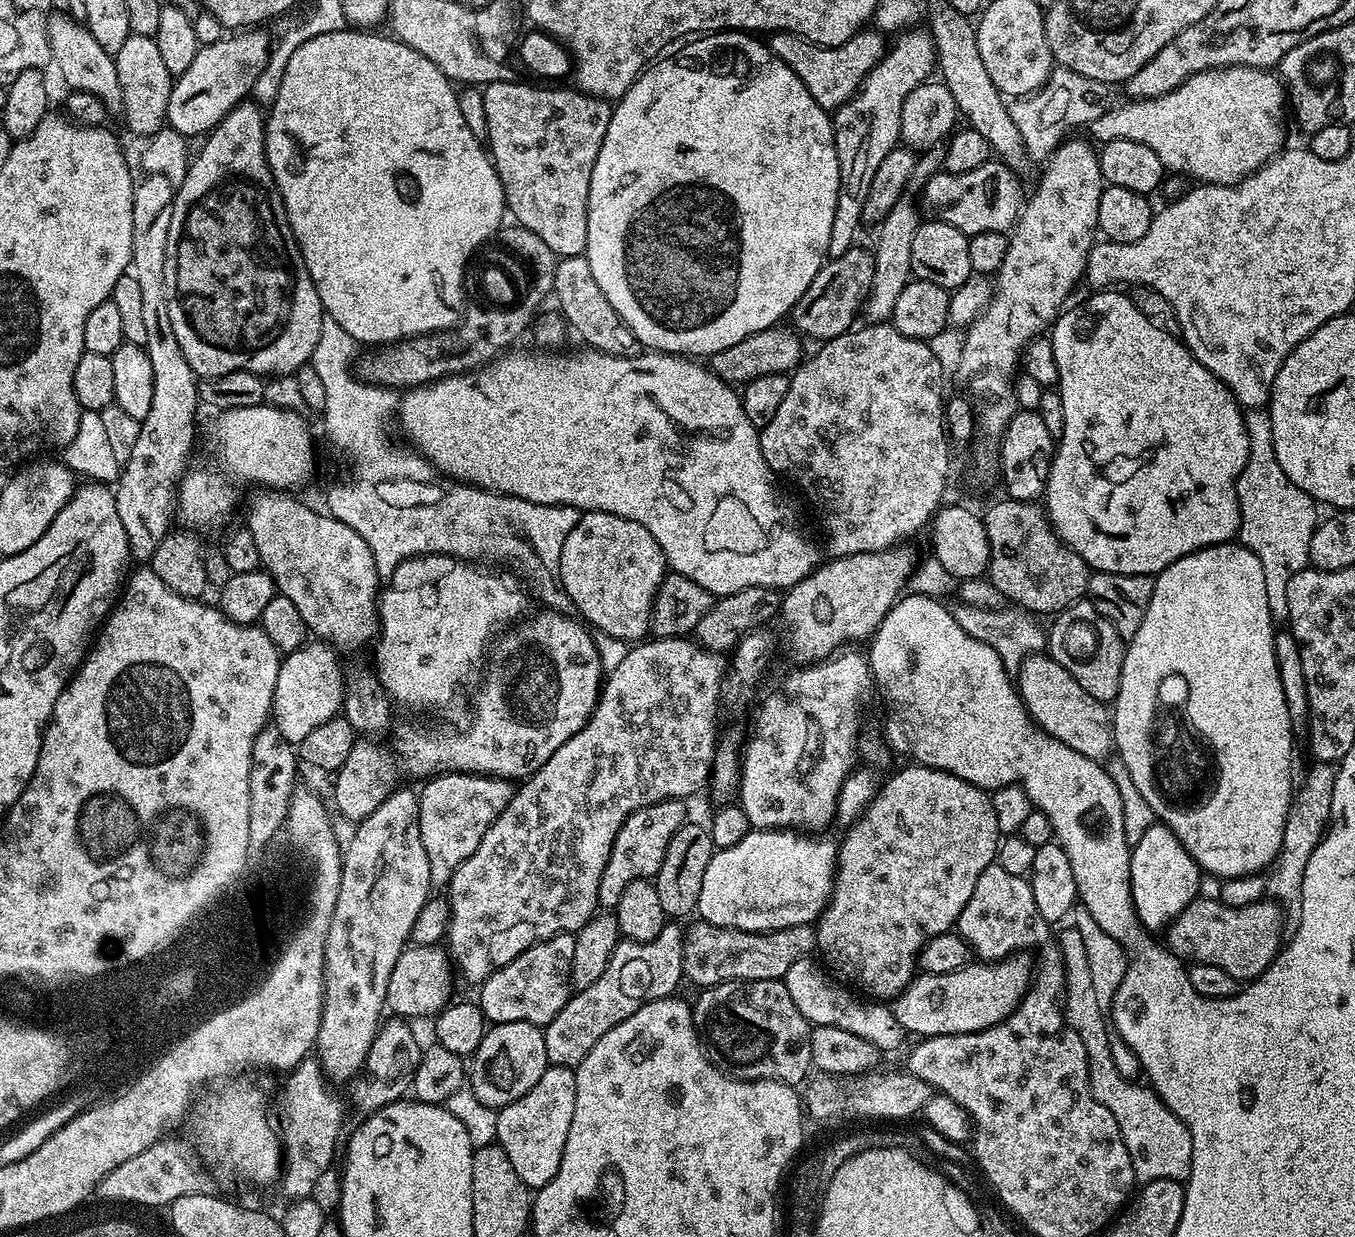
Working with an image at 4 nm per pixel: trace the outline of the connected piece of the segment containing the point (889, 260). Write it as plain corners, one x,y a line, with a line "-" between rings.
901,198
894,202
890,214
875,229
876,248
872,252
874,258
874,282
868,291
868,299
862,305
862,316
865,321
873,325
880,326
891,321
894,302
898,302
898,294
908,285
908,281
913,279
912,259
910,250
914,246
914,234
918,234
918,226
922,223
921,209
908,201
908,198

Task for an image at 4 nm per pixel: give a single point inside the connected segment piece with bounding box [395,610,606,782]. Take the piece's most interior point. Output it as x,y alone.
543,685

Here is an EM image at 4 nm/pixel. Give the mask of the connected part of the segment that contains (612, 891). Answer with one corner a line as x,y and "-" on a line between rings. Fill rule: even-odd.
683,799
663,800
654,806
639,808
626,822
622,822
622,830
614,838
614,846
610,850
610,858
606,862
606,870
602,870
602,882
598,884
599,907
604,910
615,910
618,898
622,898
622,890
635,880
652,880
662,866
662,858
666,858
666,846
670,846
670,838
678,834
678,830
689,819
688,808

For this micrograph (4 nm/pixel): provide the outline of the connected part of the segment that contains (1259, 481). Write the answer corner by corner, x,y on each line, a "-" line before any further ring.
1264,408
1247,409
1244,425
1248,435
1248,461
1236,479
1240,507
1238,540
1256,555
1258,562
1262,562
1262,574
1266,574
1266,602
1272,611
1272,619
1284,622
1288,619
1286,586
1290,586
1294,574
1310,564
1310,538
1318,523
1318,504
1298,490
1298,486
1286,478
1282,466
1278,466
1278,454
1274,454
1274,430
1267,411

